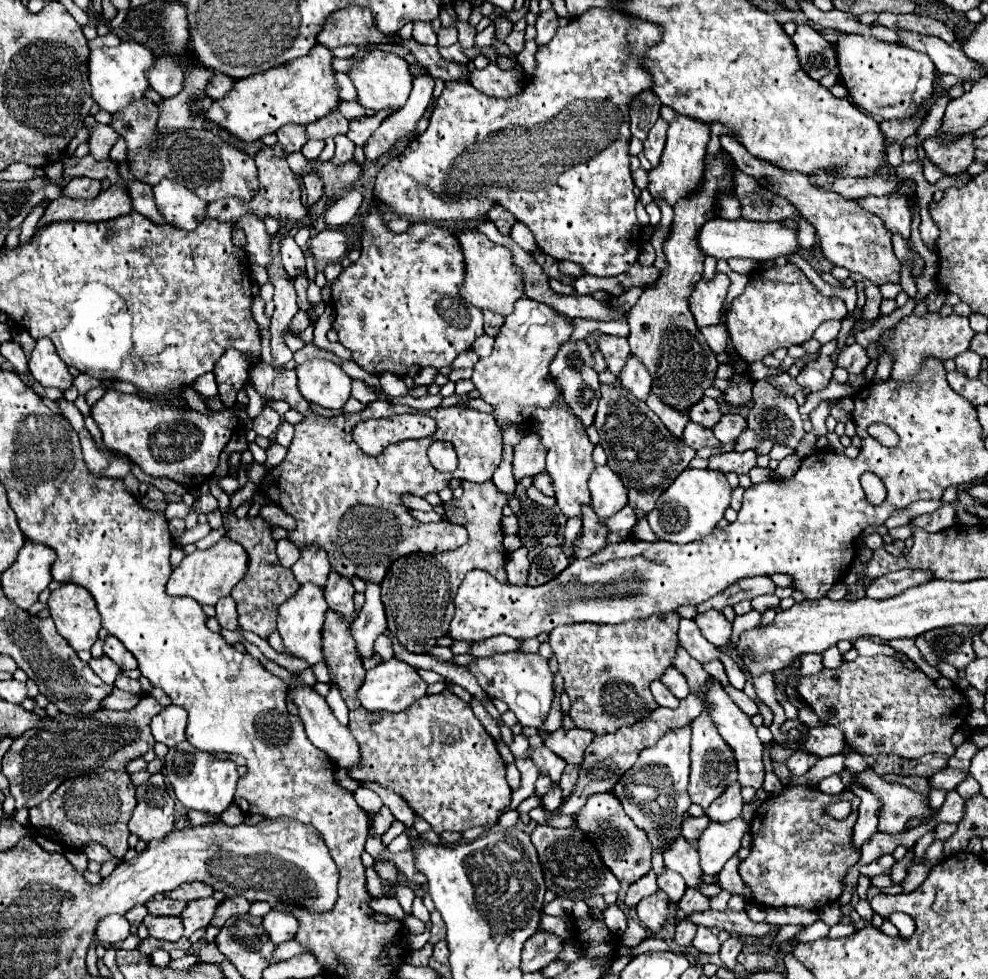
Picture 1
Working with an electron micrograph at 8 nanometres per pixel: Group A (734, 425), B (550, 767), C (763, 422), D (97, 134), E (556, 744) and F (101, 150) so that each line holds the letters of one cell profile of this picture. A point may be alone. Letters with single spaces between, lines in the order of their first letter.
A
B
C
D F
E

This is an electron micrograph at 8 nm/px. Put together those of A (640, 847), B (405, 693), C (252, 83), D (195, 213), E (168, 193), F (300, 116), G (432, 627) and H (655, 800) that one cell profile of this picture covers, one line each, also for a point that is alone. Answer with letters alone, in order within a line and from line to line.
A
B
C F
D E
G
H

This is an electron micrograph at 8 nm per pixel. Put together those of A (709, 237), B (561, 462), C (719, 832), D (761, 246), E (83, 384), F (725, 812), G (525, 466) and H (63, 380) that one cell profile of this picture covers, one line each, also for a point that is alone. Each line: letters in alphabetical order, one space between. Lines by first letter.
A D
B
C
E
F
G
H

